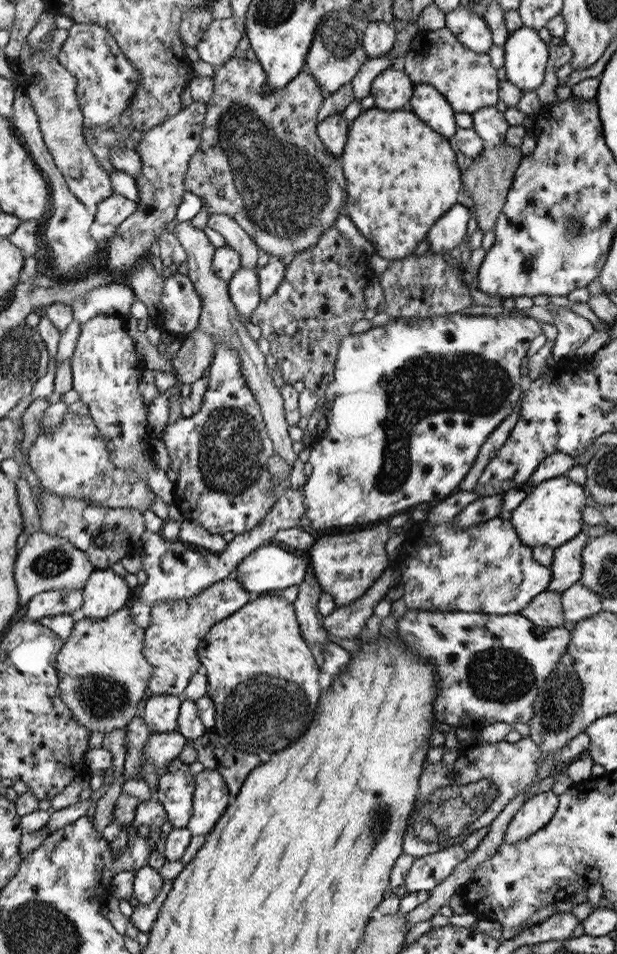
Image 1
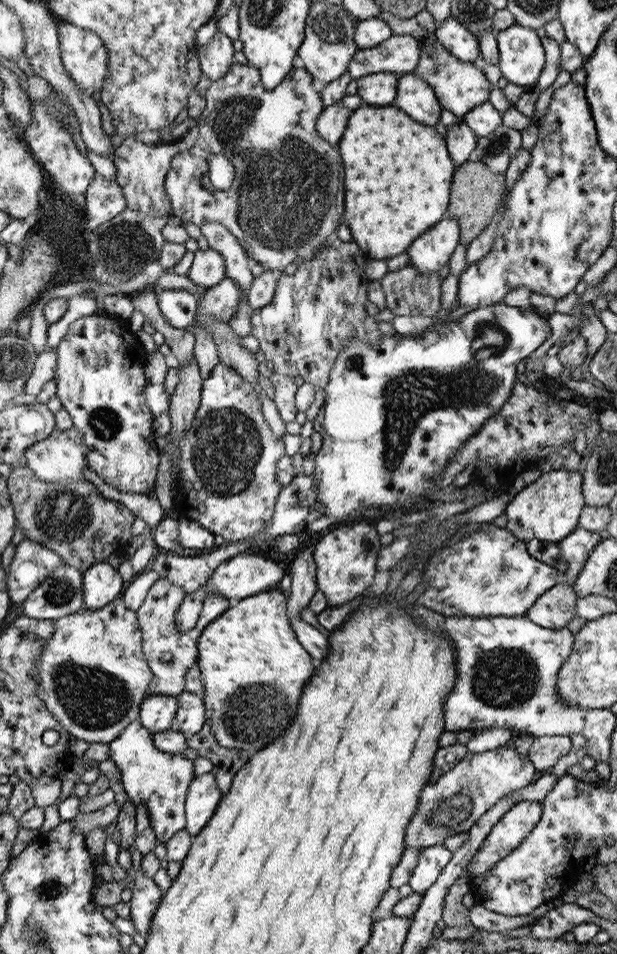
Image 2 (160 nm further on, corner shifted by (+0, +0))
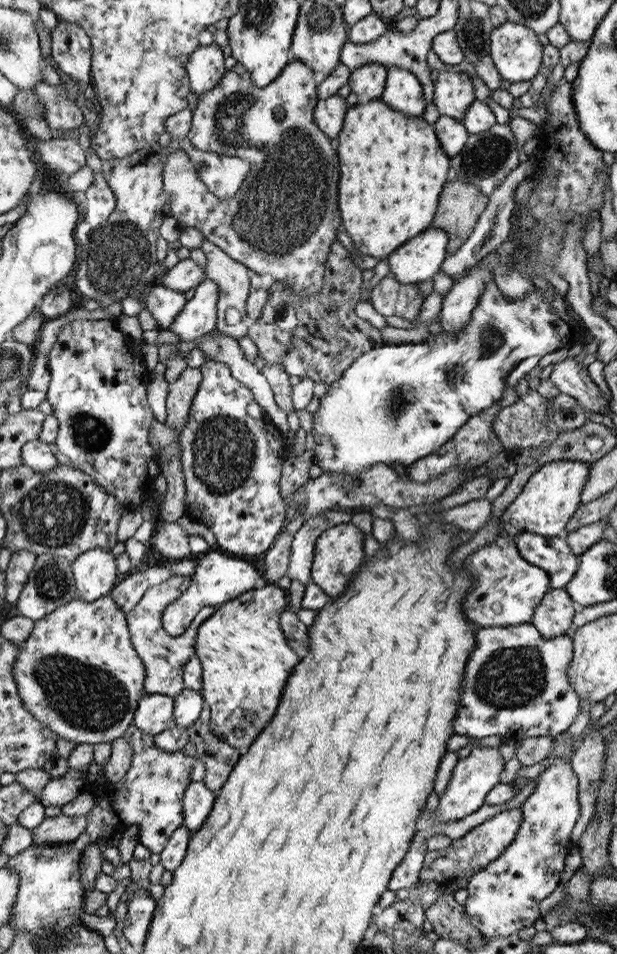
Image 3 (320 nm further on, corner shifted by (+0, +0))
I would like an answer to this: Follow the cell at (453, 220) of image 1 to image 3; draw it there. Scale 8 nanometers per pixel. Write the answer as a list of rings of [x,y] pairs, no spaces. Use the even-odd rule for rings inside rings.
[[[430,227],[390,253],[390,273],[402,284],[432,279],[447,257],[448,233]]]

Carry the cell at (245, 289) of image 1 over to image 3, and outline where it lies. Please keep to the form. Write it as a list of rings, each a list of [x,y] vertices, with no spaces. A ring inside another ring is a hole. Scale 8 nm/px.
[[[206,279],[195,288],[194,296],[186,302],[182,312],[170,327],[163,329],[168,339],[179,341],[199,340],[216,329],[220,289],[213,280]]]

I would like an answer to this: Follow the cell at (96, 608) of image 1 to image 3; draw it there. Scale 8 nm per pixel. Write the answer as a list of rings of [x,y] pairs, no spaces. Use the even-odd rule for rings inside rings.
[[[92,549],[80,554],[71,563],[76,596],[86,602],[108,596],[116,586],[116,558],[108,549]]]

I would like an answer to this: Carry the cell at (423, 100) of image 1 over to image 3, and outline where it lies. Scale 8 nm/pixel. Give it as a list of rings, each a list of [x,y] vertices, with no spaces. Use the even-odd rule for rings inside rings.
[[[388,67],[385,83],[382,101],[410,117],[423,116],[426,106],[423,88],[413,71],[404,67]]]

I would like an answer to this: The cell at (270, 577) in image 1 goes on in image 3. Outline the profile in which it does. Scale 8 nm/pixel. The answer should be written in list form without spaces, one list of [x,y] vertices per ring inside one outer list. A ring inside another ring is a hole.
[[[210,550],[198,560],[198,566],[191,578],[184,583],[183,593],[163,610],[163,629],[172,636],[181,635],[202,609],[224,605],[240,594],[255,588],[263,574],[242,557]]]

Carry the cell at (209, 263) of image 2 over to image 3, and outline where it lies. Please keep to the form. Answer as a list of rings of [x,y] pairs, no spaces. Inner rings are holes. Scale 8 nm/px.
[[[191,258],[180,260],[174,267],[156,279],[158,285],[174,291],[186,292],[200,285],[206,276],[205,267],[196,264]]]

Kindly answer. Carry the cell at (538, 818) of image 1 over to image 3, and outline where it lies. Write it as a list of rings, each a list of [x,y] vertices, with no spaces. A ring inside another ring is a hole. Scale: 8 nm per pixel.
[[[522,808],[507,810],[482,822],[476,828],[472,828],[464,838],[458,838],[452,842],[446,850],[433,850],[425,854],[425,861],[420,871],[417,888],[420,891],[420,904],[426,907],[433,906],[440,899],[442,892],[450,893],[466,889],[471,876],[484,869],[490,862],[496,860],[504,853],[521,829]]]

